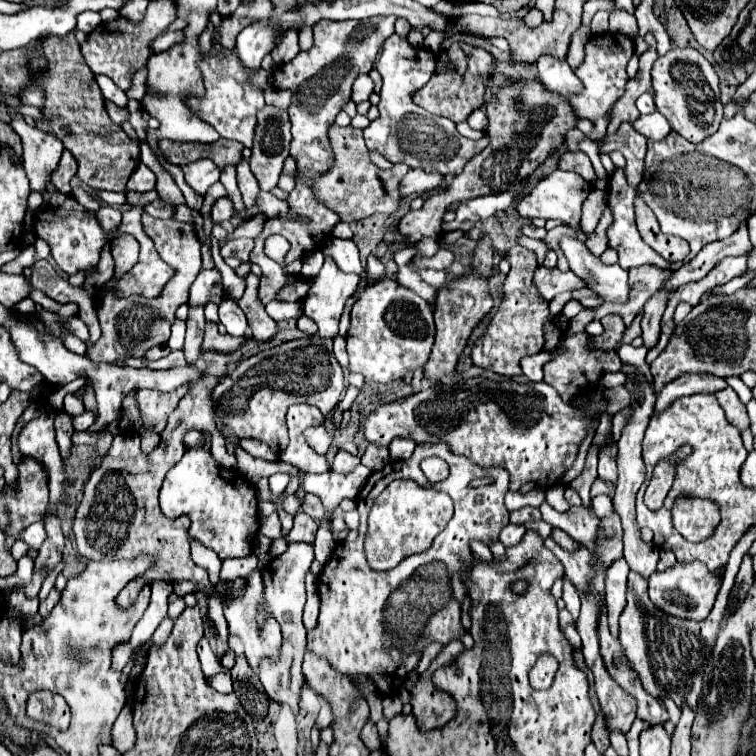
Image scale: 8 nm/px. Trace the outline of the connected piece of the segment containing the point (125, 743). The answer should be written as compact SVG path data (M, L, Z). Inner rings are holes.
M124 706L112 726L112 746L118 752L124 752L124 750L130 750L134 742L136 742L136 732L132 726L132 708Z

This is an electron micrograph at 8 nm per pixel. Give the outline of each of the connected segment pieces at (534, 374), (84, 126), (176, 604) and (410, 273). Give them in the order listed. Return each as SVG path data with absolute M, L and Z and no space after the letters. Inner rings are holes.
M540 352L536 356L522 358L522 372L532 382L542 382L542 364L546 364L552 358L552 352Z
M66 34L66 36L52 36L48 40L42 42L42 52L48 58L48 74L42 78L42 86L46 90L46 106L44 106L44 116L48 122L38 122L38 130L44 132L52 132L56 134L62 142L64 148L72 152L72 156L78 162L78 172L76 176L88 184L90 188L98 188L98 190L112 190L112 192L124 192L126 190L126 182L130 178L130 174L136 170L136 166L140 164L140 148L138 142L132 142L124 130L114 124L106 110L104 110L104 96L96 84L94 74L90 72L90 68L86 66L82 54L80 54L80 44L76 42L74 34Z
M170 594L170 598L168 598L168 616L170 616L172 620L176 620L178 614L182 614L184 608L186 608L186 606L184 606L184 600L176 598L176 594Z
M400 266L398 268L398 274L394 274L394 280L398 280L402 286L406 286L406 288L410 288L412 292L416 292L418 296L422 296L424 300L428 300L428 302L432 302L432 298L434 298L434 288L432 286L428 286L428 284L424 284L422 282L422 278L414 272L414 270L410 270L408 266Z

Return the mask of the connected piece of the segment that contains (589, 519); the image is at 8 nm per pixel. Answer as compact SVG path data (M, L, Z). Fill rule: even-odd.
M544 502L540 506L540 512L542 512L542 520L546 520L550 526L562 528L566 534L580 540L596 556L594 538L598 538L600 518L594 516L592 508L588 508L588 506L570 506L568 512L558 512L548 502Z

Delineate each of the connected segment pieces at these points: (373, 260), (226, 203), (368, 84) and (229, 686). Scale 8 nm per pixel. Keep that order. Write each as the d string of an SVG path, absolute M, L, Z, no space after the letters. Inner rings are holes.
M368 256L368 266L366 266L366 274L368 274L368 282L378 282L378 278L386 278L386 266L374 256Z
M218 198L214 204L212 204L212 212L210 212L210 220L214 224L220 224L220 222L228 222L234 214L234 206L228 198Z
M362 74L356 78L354 86L352 86L352 100L358 104L362 100L368 100L368 96L372 94L372 80L368 74Z
M216 674L216 676L206 677L206 680L210 686L220 693L228 694L234 691L233 681L228 674Z

